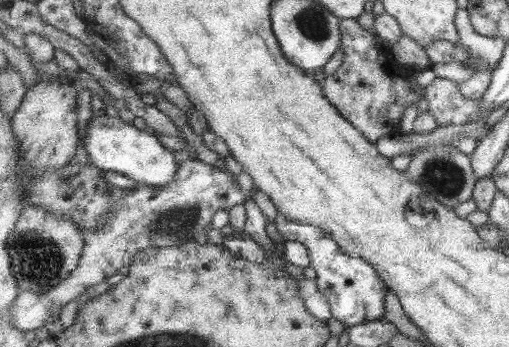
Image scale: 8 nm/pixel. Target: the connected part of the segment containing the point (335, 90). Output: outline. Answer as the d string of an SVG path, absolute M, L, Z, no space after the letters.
M344 19L340 23L341 33L344 37L341 39L340 51L345 53L345 60L343 60L343 65L339 67L339 70L333 75L329 75L322 82L324 86L324 95L332 102L332 105L337 107L337 110L348 119L357 129L364 133L369 141L376 142L379 141L380 137L393 136L399 133L399 125L405 109L409 106L417 107L417 103L421 99L426 99L425 91L423 90L413 90L411 89L411 81L413 84L413 70L409 70L407 67L399 64L393 53L386 46L378 47L377 49L377 39L375 39L374 30L365 30L359 25L359 21L355 19Z

